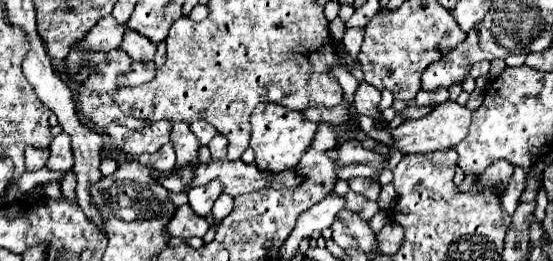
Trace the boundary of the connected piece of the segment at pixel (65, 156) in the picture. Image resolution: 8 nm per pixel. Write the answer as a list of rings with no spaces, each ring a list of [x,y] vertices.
[[[60,133],[52,139],[50,143],[50,159],[46,163],[48,169],[52,171],[68,171],[74,167],[74,153],[72,153],[72,145],[70,145],[70,137],[68,133]]]

